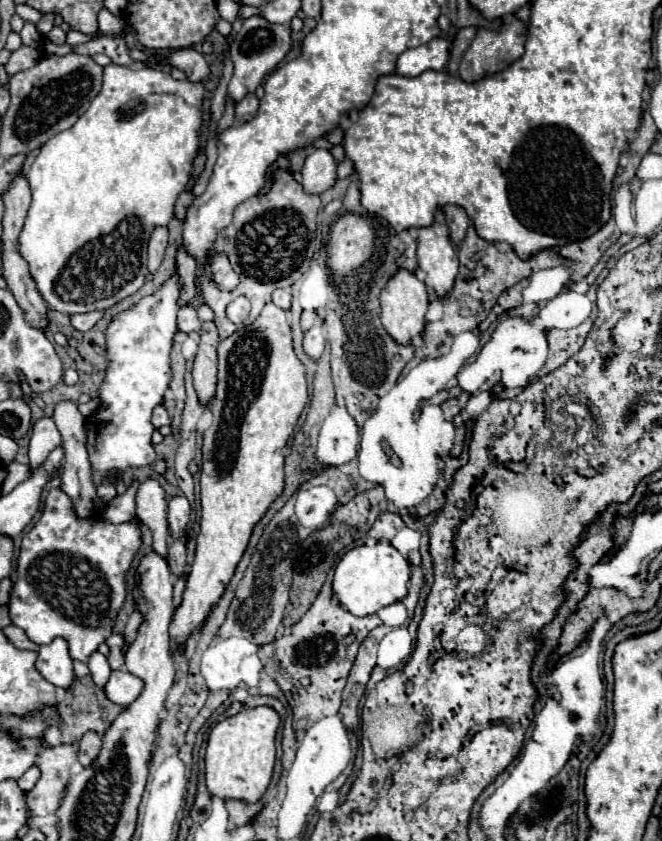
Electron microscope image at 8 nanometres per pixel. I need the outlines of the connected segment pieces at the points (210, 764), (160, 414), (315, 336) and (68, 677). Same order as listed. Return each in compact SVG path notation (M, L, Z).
M244 707L238 715L218 723L206 745L206 785L222 799L240 799L256 803L266 793L276 763L276 731L280 715L272 707Z
M158 405L158 407L154 409L154 413L152 413L152 425L154 425L156 429L160 429L162 425L170 425L170 423L172 423L170 413L166 411L164 405Z
M320 325L306 331L306 335L304 335L306 355L310 355L312 359L318 359L322 355L322 351L324 351L324 345L326 345L326 339L324 339L324 331L322 331Z
M60 637L48 645L40 645L36 669L48 683L62 689L70 687L70 683L74 683L76 679L72 671L72 657L68 653L68 643Z

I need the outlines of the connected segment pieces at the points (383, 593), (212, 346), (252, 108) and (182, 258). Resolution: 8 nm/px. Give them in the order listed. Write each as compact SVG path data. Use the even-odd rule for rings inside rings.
M378 541L376 545L354 547L344 555L338 563L332 589L340 603L358 617L374 615L386 605L392 605L408 595L408 579L410 579L410 563L406 557L390 545L390 541Z
M204 323L200 329L202 341L198 355L194 359L192 367L192 377L194 377L194 387L198 393L198 401L206 405L216 391L216 347L218 347L218 329L214 323Z
M250 93L236 105L236 121L246 123L256 115L256 111L258 111L258 99L254 93Z
M180 247L178 257L176 257L176 273L182 279L182 291L180 291L180 301L182 303L190 301L192 295L194 295L194 277L196 277L194 269L196 269L194 259Z

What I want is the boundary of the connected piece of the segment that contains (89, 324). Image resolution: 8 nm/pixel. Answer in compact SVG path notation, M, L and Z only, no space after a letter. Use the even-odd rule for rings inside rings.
M92 311L92 313L84 313L84 315L74 315L72 317L72 325L78 329L78 331L88 331L92 329L98 319L102 317L102 311Z

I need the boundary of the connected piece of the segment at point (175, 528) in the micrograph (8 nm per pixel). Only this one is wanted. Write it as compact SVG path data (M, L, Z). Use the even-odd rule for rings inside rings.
M172 497L168 503L168 525L172 537L182 537L190 521L190 503L186 497Z

